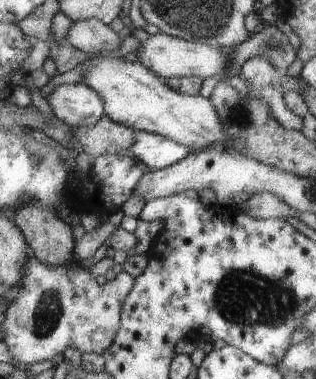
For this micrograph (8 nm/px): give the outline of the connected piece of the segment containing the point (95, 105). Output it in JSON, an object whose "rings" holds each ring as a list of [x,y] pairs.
{"rings":[[[82,83],[49,87],[44,98],[54,116],[72,127],[93,127],[105,116],[99,95]]]}

